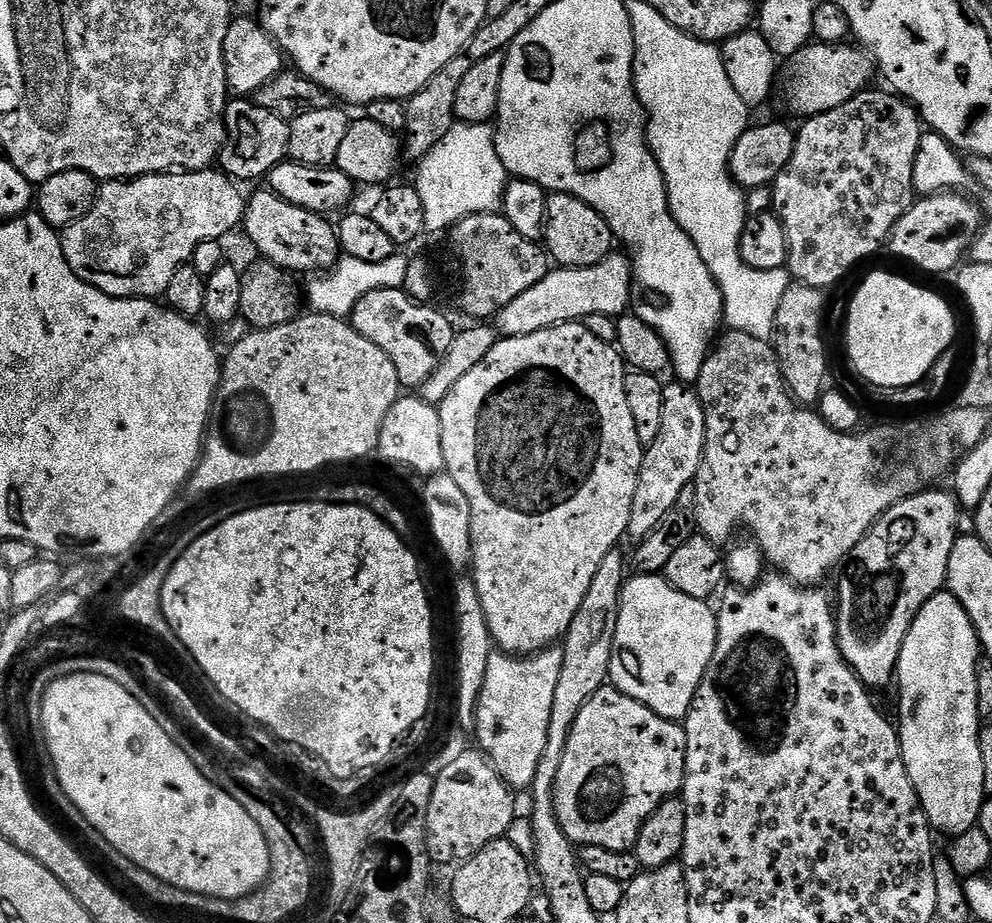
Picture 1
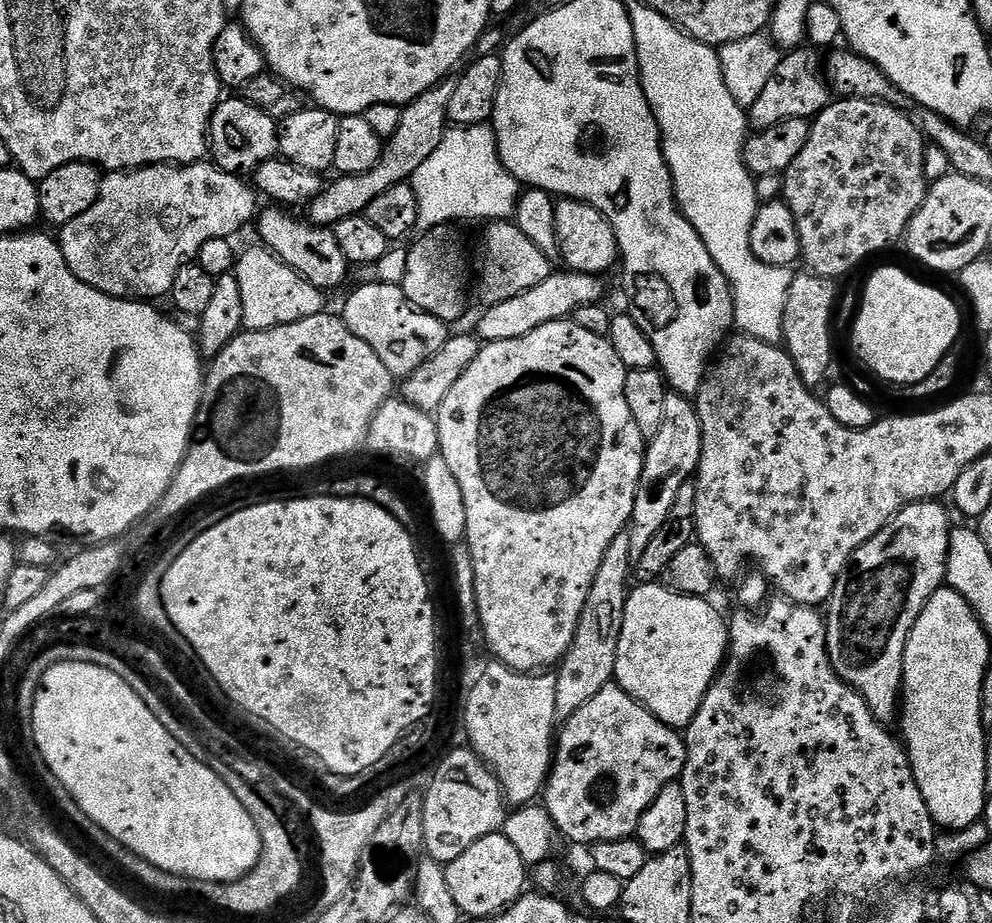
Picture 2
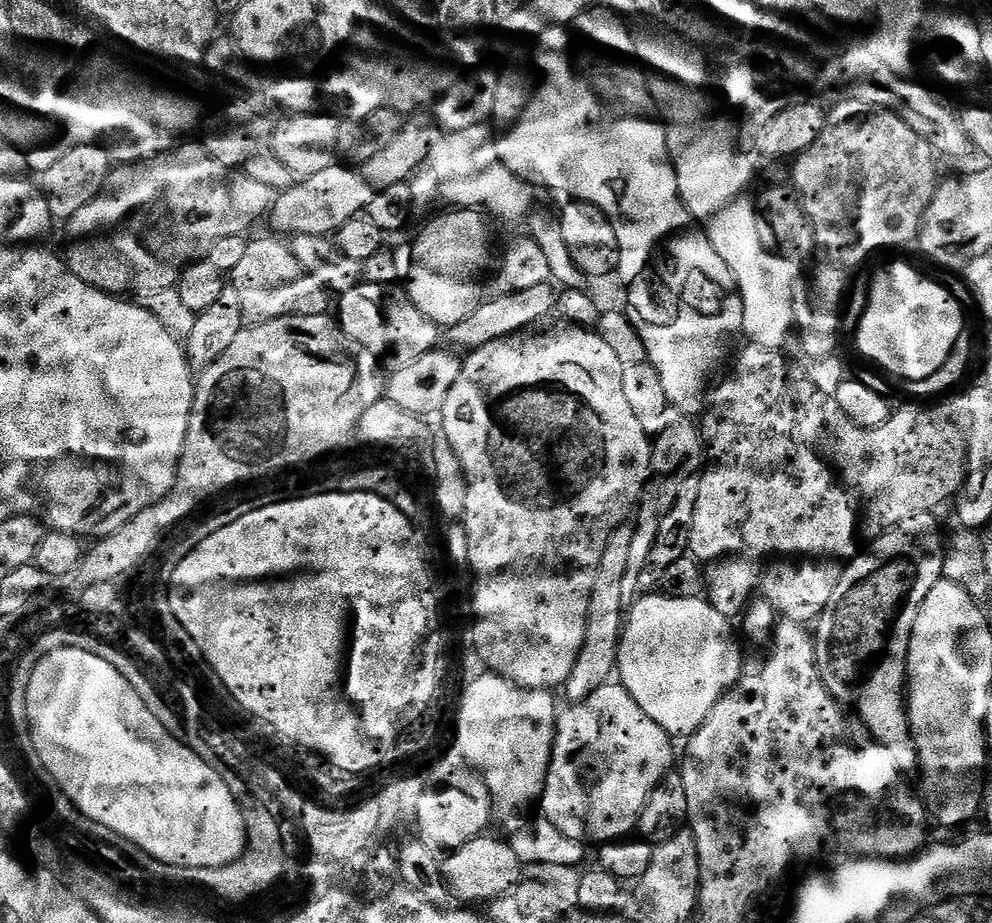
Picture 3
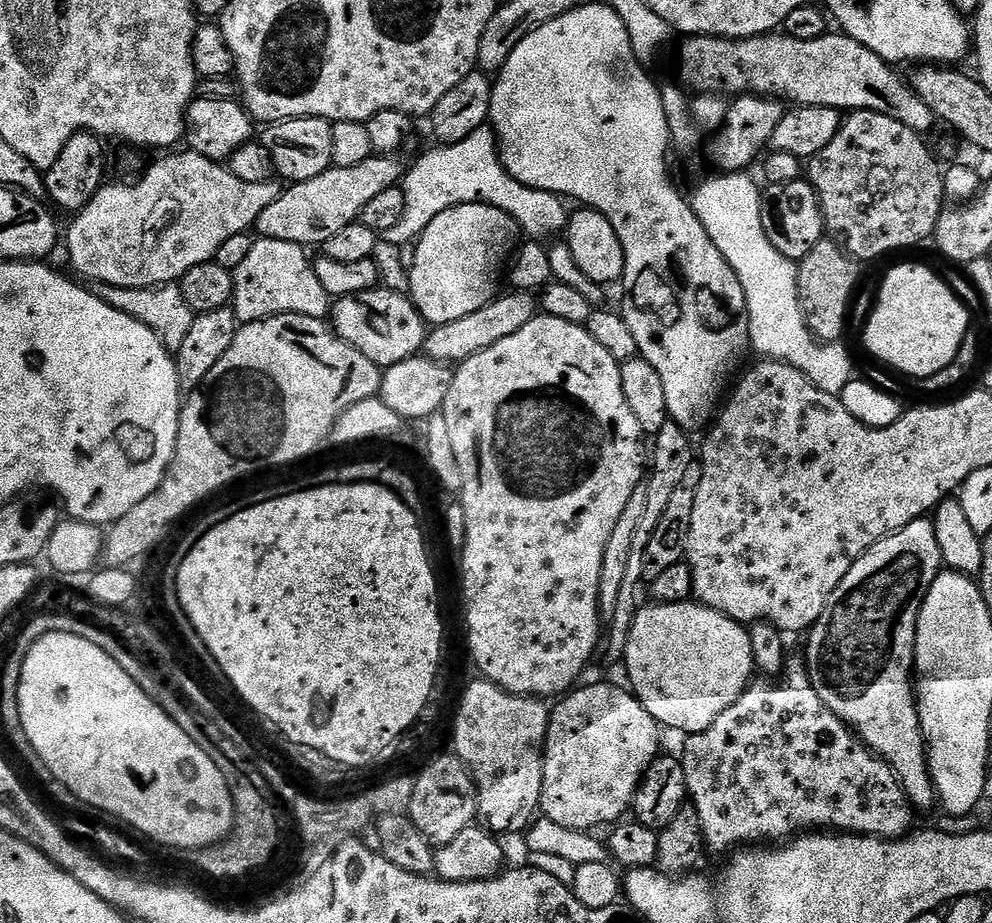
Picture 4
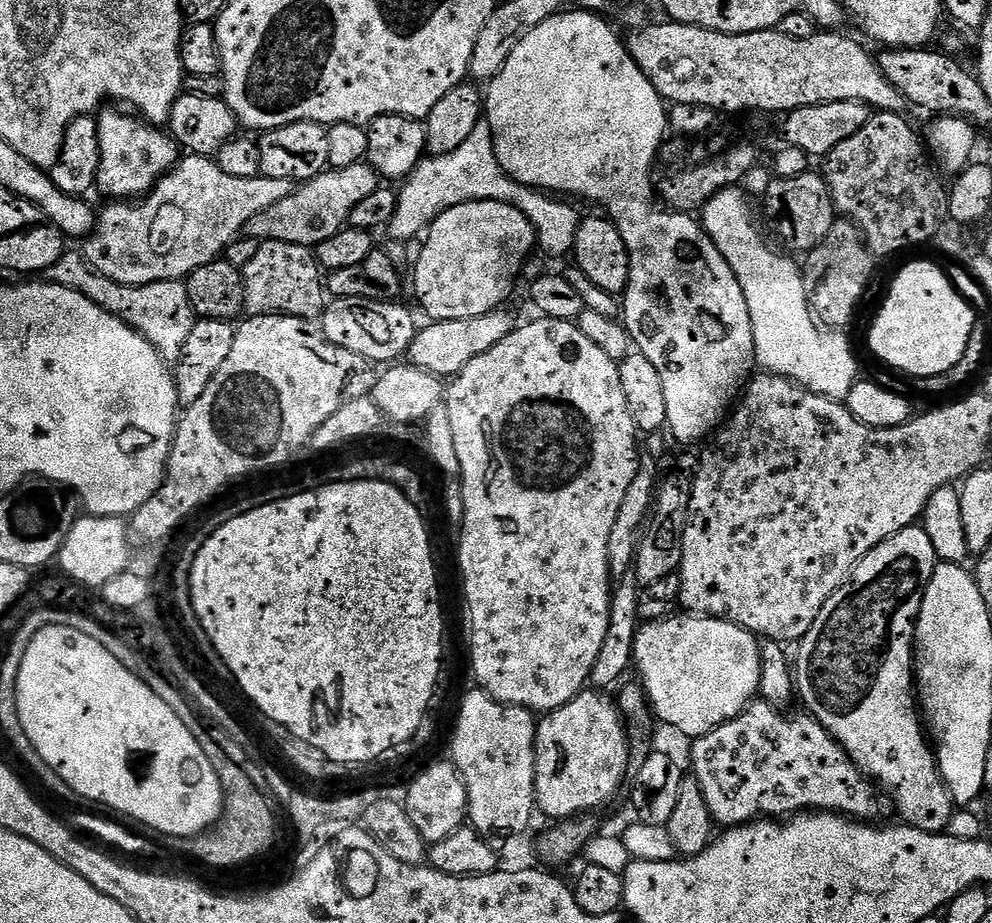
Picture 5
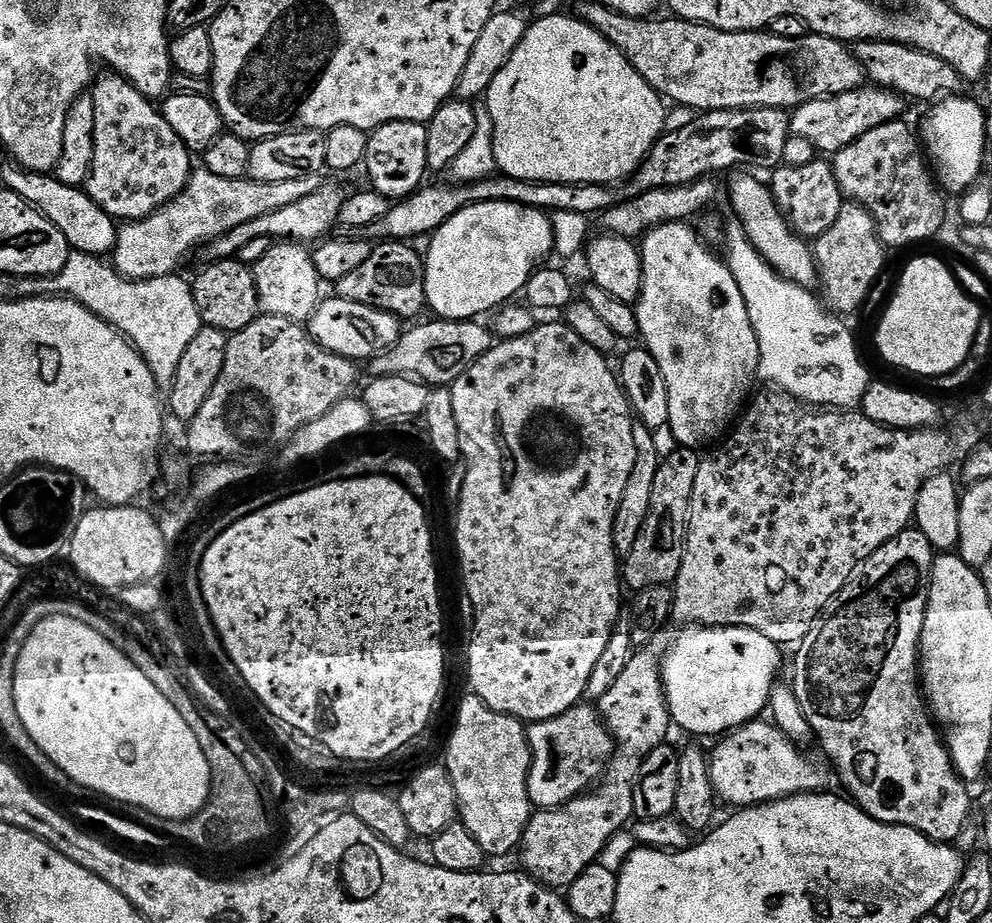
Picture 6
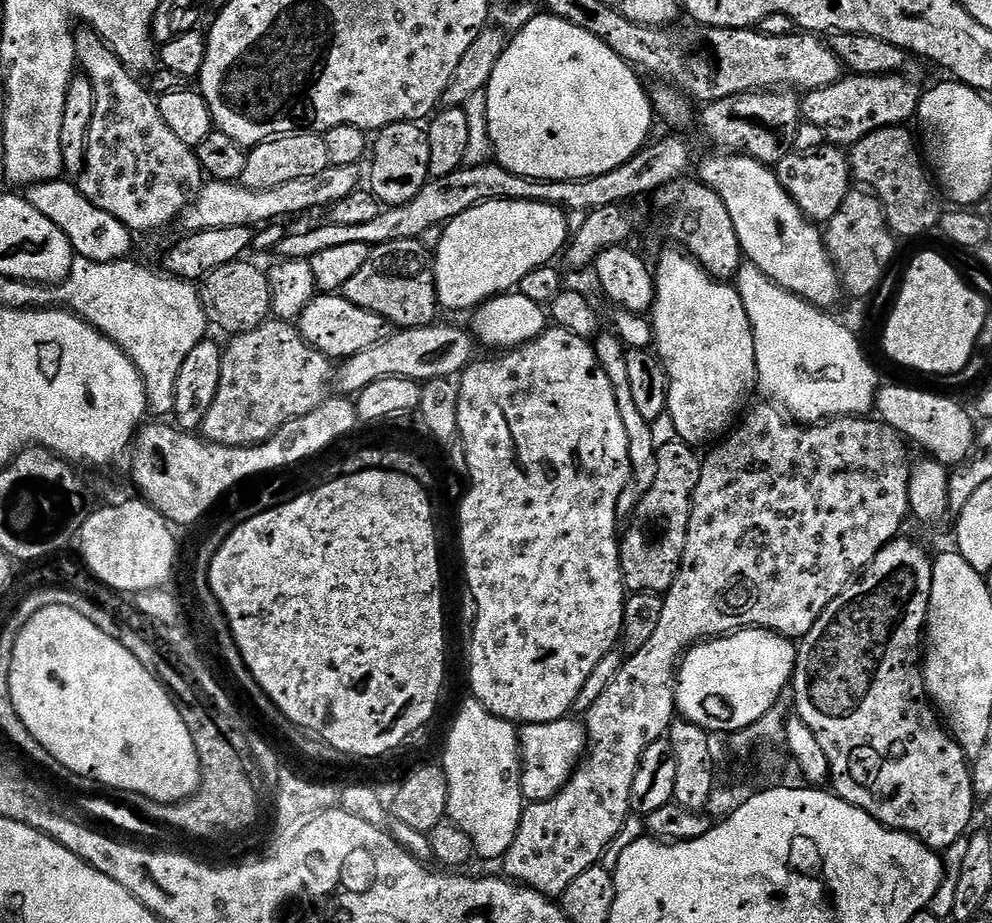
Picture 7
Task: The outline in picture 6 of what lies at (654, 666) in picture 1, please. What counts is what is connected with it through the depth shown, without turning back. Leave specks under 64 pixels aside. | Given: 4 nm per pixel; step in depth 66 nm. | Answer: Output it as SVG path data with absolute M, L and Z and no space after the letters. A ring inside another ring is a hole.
M688 626L662 656L660 673L664 679L664 697L673 725L696 736L723 737L757 719L767 709L772 685L780 672L781 645L775 644L766 634L749 628L709 628Z

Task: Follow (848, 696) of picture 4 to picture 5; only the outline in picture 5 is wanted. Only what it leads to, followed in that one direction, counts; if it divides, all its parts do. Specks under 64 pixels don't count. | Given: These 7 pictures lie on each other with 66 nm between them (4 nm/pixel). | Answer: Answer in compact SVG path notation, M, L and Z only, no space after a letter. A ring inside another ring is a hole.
M923 526L903 528L898 534L886 538L886 542L874 546L874 550L870 550L870 554L866 554L866 558L862 558L858 562L858 566L852 571L851 578L832 595L826 602L826 606L822 606L822 614L818 614L818 618L814 618L814 626L810 626L810 630L805 634L803 640L799 641L798 648L800 648L800 653L794 656L794 679L799 703L804 703L808 707L805 709L807 709L811 716L848 751L848 757L852 759L856 769L863 772L869 780L879 785L886 793L886 796L886 791L888 791L888 796L892 799L892 804L896 807L897 814L904 819L901 821L907 827L917 828L923 832L943 833L952 818L954 801L952 795L948 793L948 787L940 773L940 766L936 763L936 753L933 745L930 743L929 737L926 735L925 725L924 728L920 725L921 713L918 711L918 696L914 691L916 619L920 616L924 591L934 574L937 563L934 546L930 543L930 534L926 534Z

